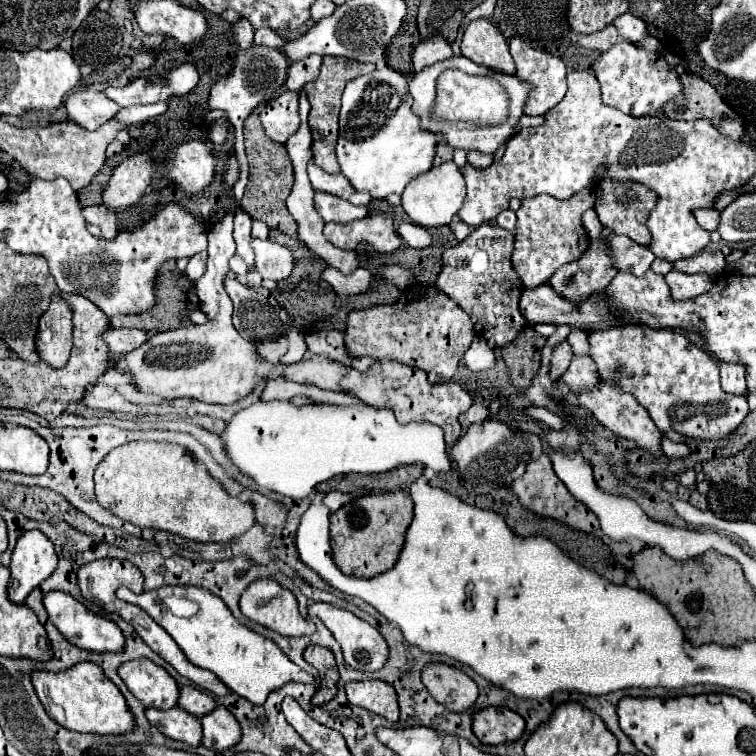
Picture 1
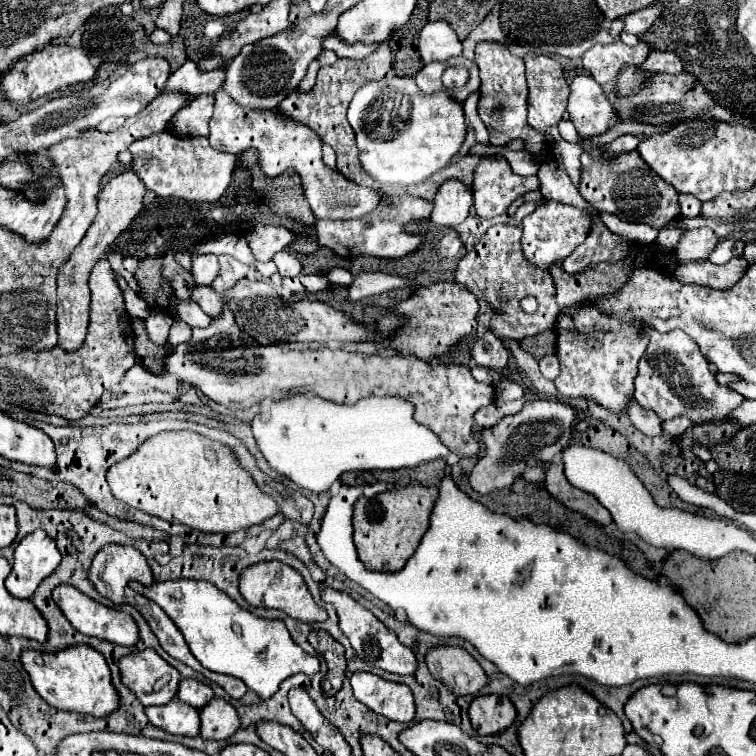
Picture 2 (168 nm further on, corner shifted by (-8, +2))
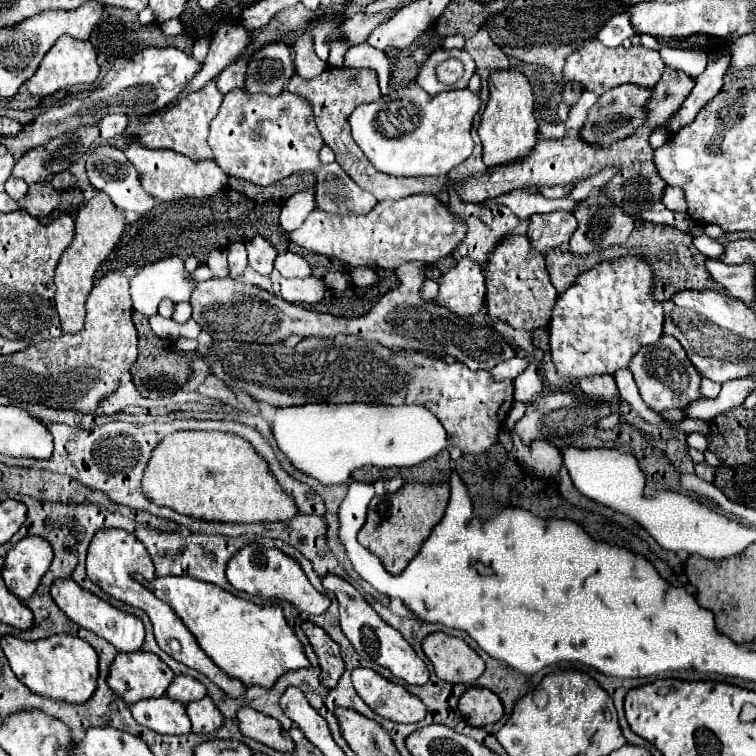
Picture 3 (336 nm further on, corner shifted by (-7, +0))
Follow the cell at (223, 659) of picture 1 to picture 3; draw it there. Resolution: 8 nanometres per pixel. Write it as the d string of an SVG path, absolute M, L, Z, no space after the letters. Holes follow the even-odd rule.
M137 574L133 578L141 582L147 590L151 590L159 600L167 602L197 638L199 646L207 652L207 656L223 672L227 672L231 678L241 680L245 686L259 684L263 688L273 688L277 678L283 676L287 670L311 666L303 654L299 638L287 624L279 604L259 606L251 600L237 598L211 582L201 582L189 576L163 576L153 578L151 582L143 580Z

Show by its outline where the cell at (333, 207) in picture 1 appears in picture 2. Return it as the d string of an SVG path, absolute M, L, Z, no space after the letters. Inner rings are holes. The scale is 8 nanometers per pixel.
M216 92L216 106L214 116L210 120L210 144L220 152L242 154L248 148L256 148L260 152L260 166L268 178L280 176L284 170L292 168L302 178L304 196L314 212L316 218L328 220L352 220L366 216L372 212L380 196L374 194L372 188L358 186L346 180L338 170L330 170L322 162L322 140L316 136L314 130L296 124L292 120L282 118L276 110L248 110L236 106L236 102L226 92Z

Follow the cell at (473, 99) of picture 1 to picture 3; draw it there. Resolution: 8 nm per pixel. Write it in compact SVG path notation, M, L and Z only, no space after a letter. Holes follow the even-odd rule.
M455 58L451 60L445 60L437 66L437 78L445 84L453 84L455 80L459 80L463 76L463 64Z

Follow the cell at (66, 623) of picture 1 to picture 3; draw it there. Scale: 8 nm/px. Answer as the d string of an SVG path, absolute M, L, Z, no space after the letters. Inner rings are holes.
M61 578L61 580L55 580L53 586L51 586L51 598L55 600L55 604L75 622L79 624L81 628L87 628L91 632L95 632L97 636L105 638L109 644L113 644L119 652L135 652L141 648L143 644L143 638L145 638L145 628L143 628L143 622L133 616L133 614L127 614L115 606L111 606L109 602L97 598L95 594L91 594L89 590L81 588L75 580L71 578Z

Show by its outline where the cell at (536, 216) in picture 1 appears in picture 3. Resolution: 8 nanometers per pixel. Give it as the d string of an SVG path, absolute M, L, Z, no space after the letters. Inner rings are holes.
M555 210L549 214L533 214L529 226L531 246L539 252L545 252L553 246L567 246L569 238L577 228L577 220L567 210Z

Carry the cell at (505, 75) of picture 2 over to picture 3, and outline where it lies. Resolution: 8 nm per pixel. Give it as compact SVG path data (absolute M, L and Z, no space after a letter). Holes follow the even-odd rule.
M501 70L491 72L491 98L481 118L479 138L483 144L483 162L489 168L499 164L511 164L515 160L523 160L537 142L537 120L533 108L533 88L529 80L517 70Z

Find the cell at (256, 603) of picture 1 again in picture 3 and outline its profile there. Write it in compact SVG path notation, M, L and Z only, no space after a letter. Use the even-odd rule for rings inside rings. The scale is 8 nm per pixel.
M247 544L227 562L225 574L227 574L227 580L237 590L243 590L253 596L257 594L257 596L265 596L265 598L271 598L271 596L283 598L307 614L323 614L331 604L329 596L325 596L313 588L313 584L307 580L307 576L303 572L303 568L291 556L283 554L277 548L265 548L261 544Z

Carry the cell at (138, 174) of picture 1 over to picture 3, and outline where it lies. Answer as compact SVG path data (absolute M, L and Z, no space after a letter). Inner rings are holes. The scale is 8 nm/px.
M97 192L75 216L75 236L73 242L65 248L57 272L55 272L55 304L61 318L63 332L79 332L85 320L85 302L93 288L93 276L101 260L113 250L117 240L125 230L125 212L115 208L103 192Z

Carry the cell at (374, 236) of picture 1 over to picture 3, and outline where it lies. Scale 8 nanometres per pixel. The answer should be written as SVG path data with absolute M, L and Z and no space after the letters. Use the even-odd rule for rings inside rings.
M415 194L401 200L377 202L369 214L329 214L315 208L305 222L291 232L291 240L301 248L339 258L349 266L395 270L411 260L433 264L453 254L465 234L467 224L437 196Z

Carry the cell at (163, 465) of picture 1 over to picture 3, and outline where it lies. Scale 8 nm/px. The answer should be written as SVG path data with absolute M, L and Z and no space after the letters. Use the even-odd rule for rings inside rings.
M175 432L155 450L143 476L143 492L157 504L211 522L289 520L299 512L267 468L267 462L231 432Z

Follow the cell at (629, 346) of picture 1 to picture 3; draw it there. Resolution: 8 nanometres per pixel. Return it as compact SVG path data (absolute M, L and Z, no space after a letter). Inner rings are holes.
M663 334L657 344L643 346L631 358L629 370L633 372L633 378L635 378L635 384L639 388L641 398L655 412L671 410L671 408L681 410L681 408L685 408L687 402L701 398L701 394L699 394L701 376L697 374L697 370L693 368L693 364L687 360L685 350L681 348L681 344L673 336L665 336Z

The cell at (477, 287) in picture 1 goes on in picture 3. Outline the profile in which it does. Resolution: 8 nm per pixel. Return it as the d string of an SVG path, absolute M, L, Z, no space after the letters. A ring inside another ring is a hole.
M513 234L503 238L489 256L485 278L487 278L485 302L491 318L505 320L517 330L535 330L545 328L549 324L557 290L549 280L545 256L535 248L531 248L527 236Z

